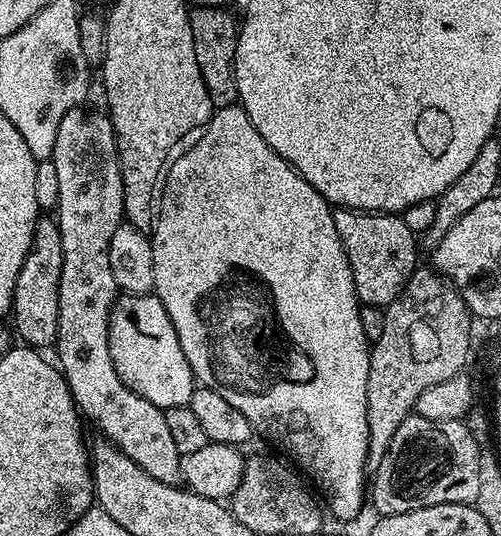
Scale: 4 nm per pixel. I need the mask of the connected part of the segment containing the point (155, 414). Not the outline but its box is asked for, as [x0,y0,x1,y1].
[50,108,180,483]

